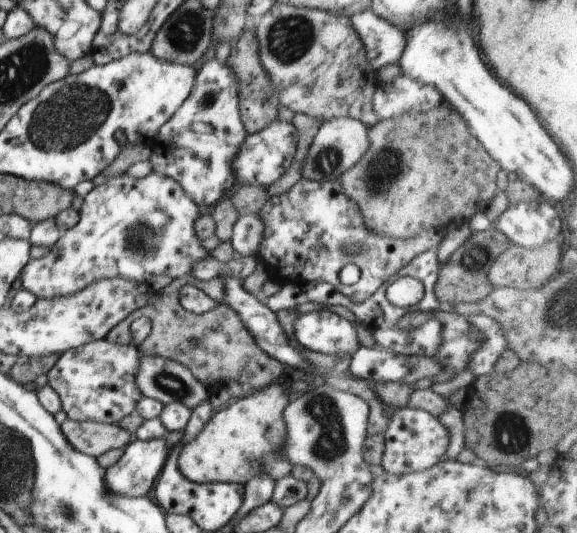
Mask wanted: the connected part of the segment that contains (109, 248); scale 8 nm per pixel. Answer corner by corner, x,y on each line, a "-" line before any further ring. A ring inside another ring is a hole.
153,170
147,176
138,179
127,173
114,176
111,180
94,187
84,197
78,211
80,219
77,224
61,233
49,253
39,259
29,259
20,272
21,288
34,294
37,299
60,299
74,295
92,282
101,279
120,277
148,285
153,276
169,276
169,280
179,280
191,273
195,264
210,256
194,229
195,221
200,215
197,207
184,188
170,176
160,175
-
163,252
171,252
173,256
171,264
155,258
157,254

